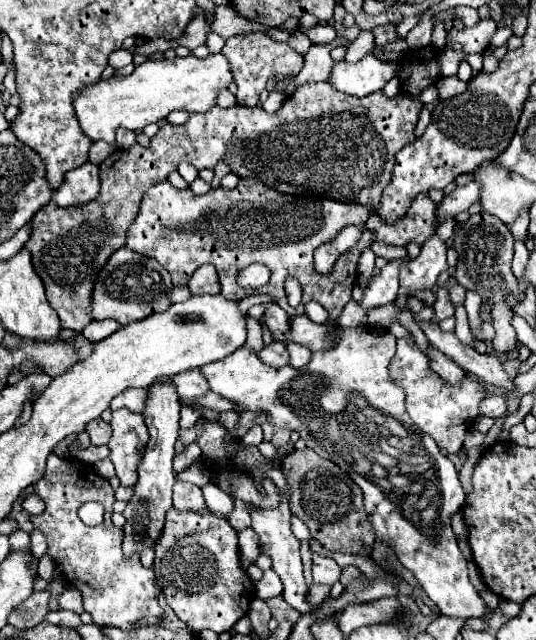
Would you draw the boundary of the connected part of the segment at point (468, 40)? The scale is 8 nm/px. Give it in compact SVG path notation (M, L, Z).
M482 19L474 27L464 27L464 29L450 29L446 35L446 45L460 41L464 45L466 53L484 53L490 45L490 37L496 31L496 23L492 19Z

